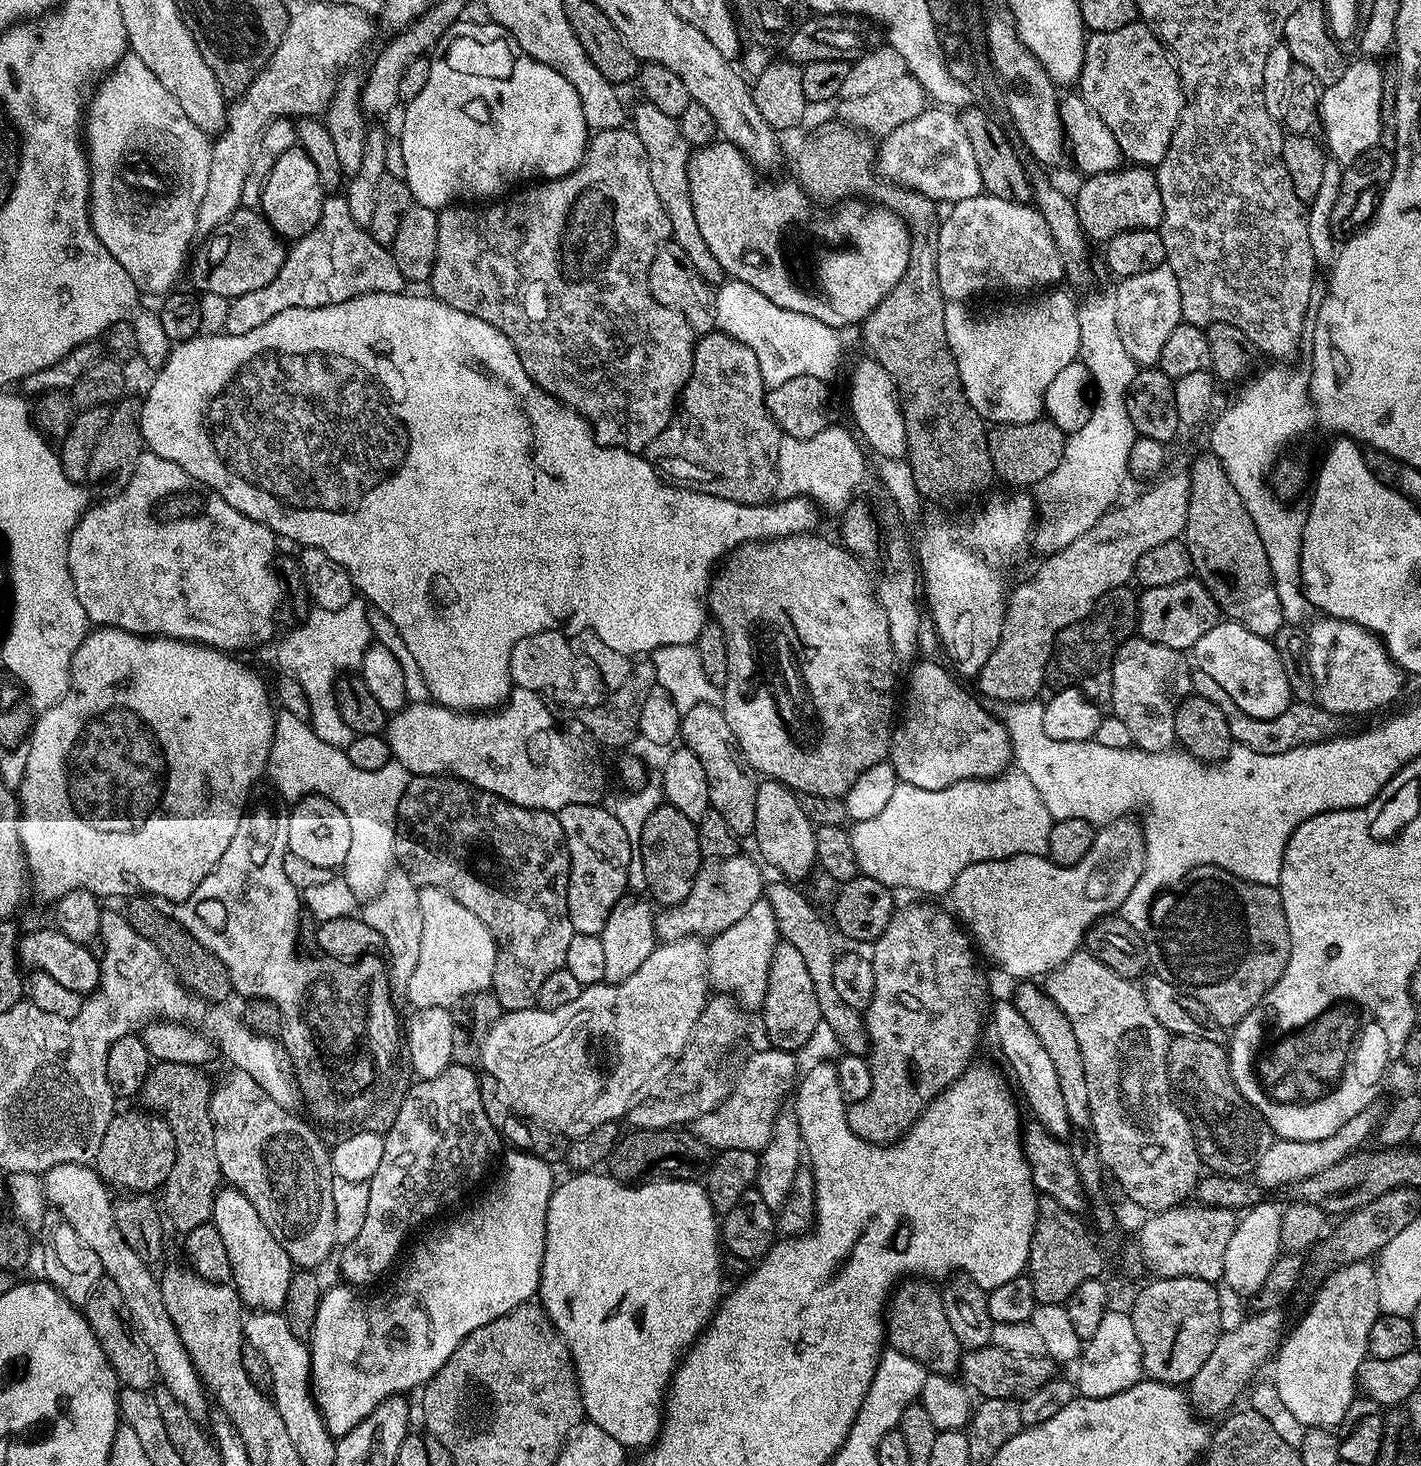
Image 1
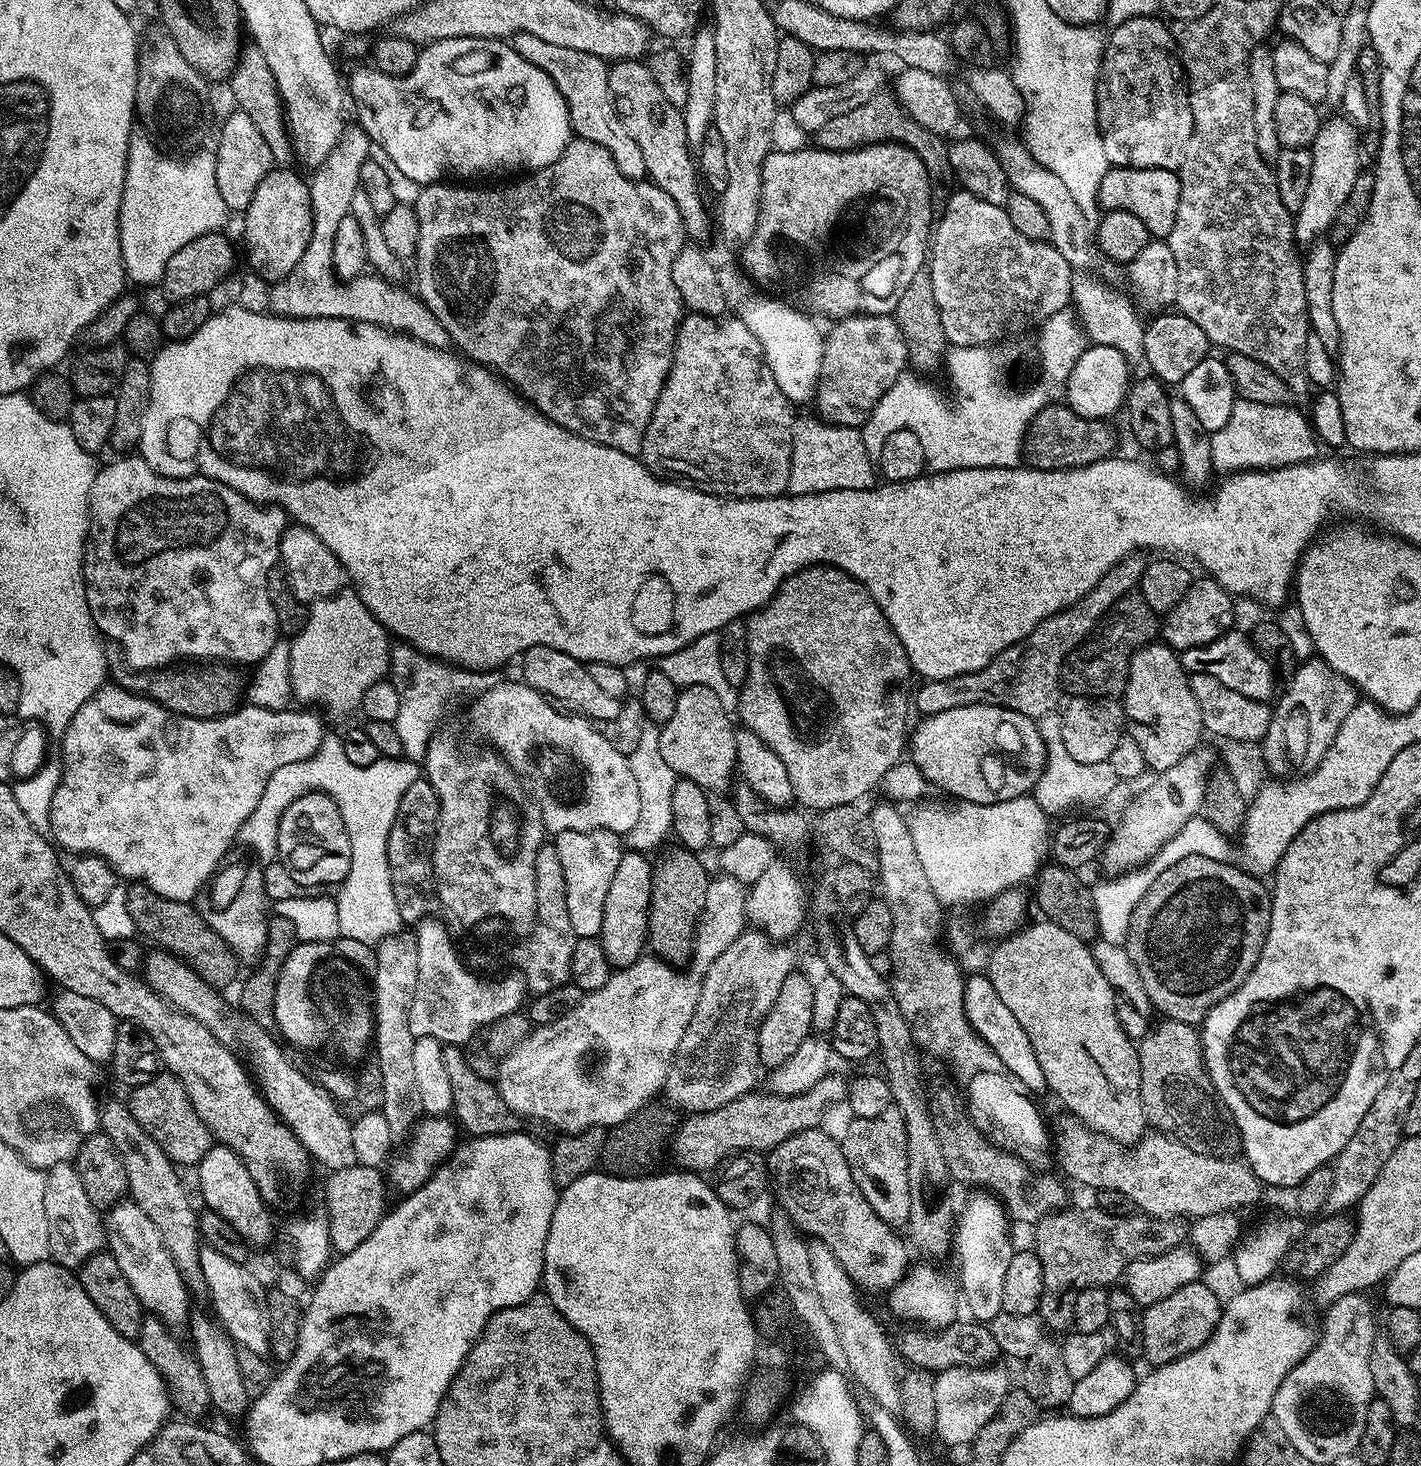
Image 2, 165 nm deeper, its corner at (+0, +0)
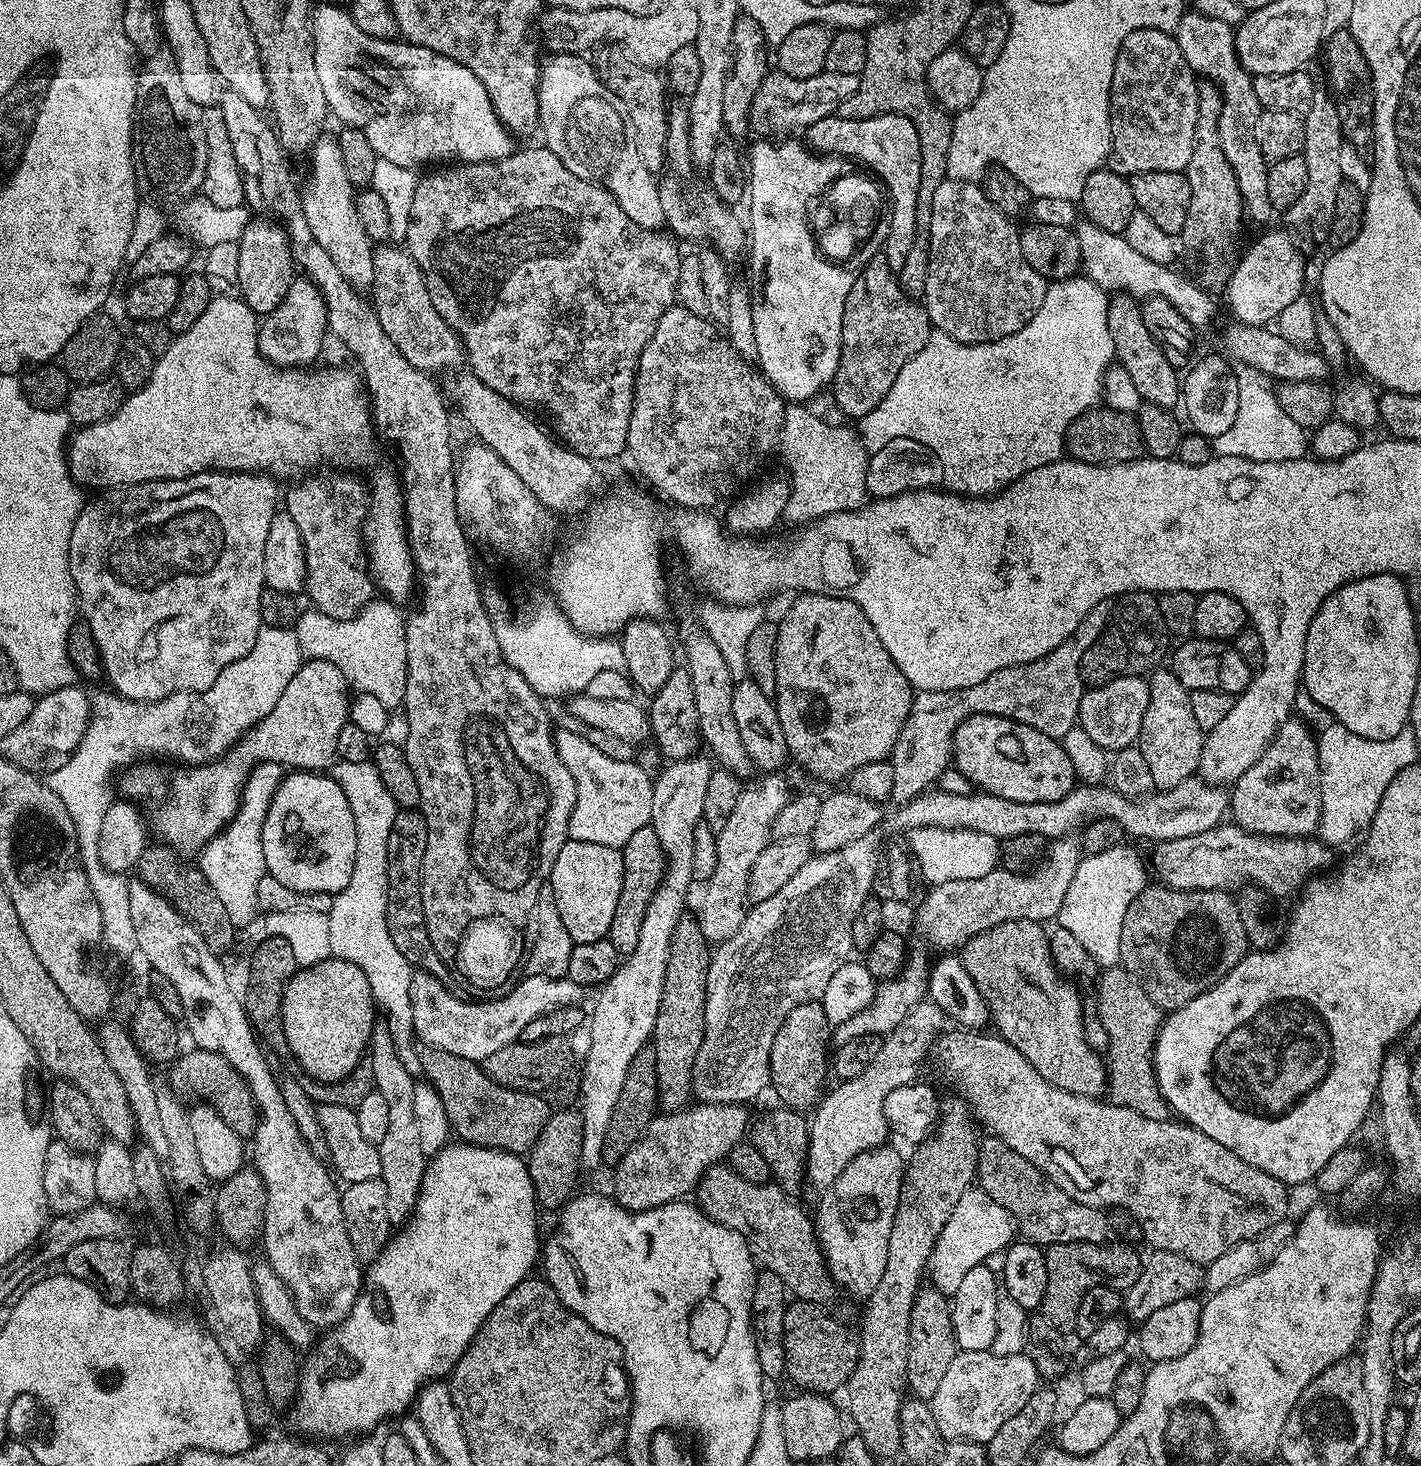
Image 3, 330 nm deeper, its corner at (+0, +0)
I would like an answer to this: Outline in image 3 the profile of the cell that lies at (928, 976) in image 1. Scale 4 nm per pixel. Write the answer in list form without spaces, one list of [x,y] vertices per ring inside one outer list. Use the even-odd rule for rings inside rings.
[[[889,1146],[871,1148],[869,1152],[858,1154],[838,1174],[833,1182],[830,1195],[832,1200],[820,1204],[820,1220],[815,1221],[816,1238],[820,1242],[820,1251],[830,1269],[830,1276],[837,1280],[848,1292],[860,1298],[866,1298],[878,1286],[882,1279],[882,1270],[886,1270],[886,1254],[890,1250],[890,1230],[894,1226],[894,1214],[900,1201],[900,1187],[904,1184],[905,1157],[900,1157]]]

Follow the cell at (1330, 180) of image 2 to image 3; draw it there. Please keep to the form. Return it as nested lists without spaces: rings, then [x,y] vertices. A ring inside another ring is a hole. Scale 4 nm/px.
[[[1268,232],[1260,236],[1240,256],[1236,268],[1231,269],[1227,277],[1228,284],[1228,308],[1232,311],[1231,319],[1246,325],[1268,326],[1275,322],[1282,310],[1290,305],[1294,298],[1305,291],[1304,287],[1304,256],[1300,248],[1284,232]]]

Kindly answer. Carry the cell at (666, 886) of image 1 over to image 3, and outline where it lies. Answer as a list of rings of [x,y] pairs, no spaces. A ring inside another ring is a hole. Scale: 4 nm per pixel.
[[[691,915],[681,916],[670,938],[666,978],[662,982],[662,998],[654,1033],[658,1104],[669,1113],[689,1107],[693,1099],[692,1071],[694,1058],[698,1058],[698,1046],[702,1046],[704,1037],[709,959],[710,944],[704,939],[698,922]]]

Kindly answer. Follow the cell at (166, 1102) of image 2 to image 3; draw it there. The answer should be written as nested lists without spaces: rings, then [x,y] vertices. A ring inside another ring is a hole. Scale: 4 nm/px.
[[[193,1047],[191,1051],[185,1051],[177,1056],[171,1065],[172,1073],[168,1076],[169,1082],[172,1083],[169,1084],[171,1091],[183,1094],[185,1097],[187,1097],[186,1095],[200,1096],[196,1098],[203,1098],[211,1104],[217,1114],[226,1122],[226,1126],[230,1126],[230,1130],[234,1130],[234,1134],[238,1134],[242,1138],[252,1137],[256,1132],[258,1119],[256,1103],[250,1094],[250,1086],[246,1086],[242,1074],[238,1074],[238,1070],[234,1070],[234,1066],[230,1066],[230,1062],[226,1062],[226,1058],[222,1054],[198,1047]]]

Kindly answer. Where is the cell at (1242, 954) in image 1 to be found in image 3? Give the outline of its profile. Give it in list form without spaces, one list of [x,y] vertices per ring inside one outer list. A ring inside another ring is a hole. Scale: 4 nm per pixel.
[[[1145,887],[1122,918],[1120,964],[1162,1010],[1186,1006],[1221,980],[1249,951],[1237,901],[1219,887],[1174,889]]]

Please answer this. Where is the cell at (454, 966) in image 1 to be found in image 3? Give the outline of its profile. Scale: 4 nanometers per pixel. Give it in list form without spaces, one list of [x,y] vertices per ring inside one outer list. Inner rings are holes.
[[[423,970],[412,973],[410,1006],[415,1039],[477,1062],[494,1054],[494,1050],[502,1050],[502,1046],[517,1043],[534,1018],[542,1018],[559,1008],[579,1005],[585,992],[581,985],[567,978],[525,975],[517,979],[514,987],[500,999],[477,1002],[455,991],[452,993],[442,981],[440,976],[432,976]]]

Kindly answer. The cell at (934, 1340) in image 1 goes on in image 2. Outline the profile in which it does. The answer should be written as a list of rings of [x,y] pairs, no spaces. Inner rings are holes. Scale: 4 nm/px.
[[[823,1127],[802,1130],[802,1134],[794,1134],[786,1138],[786,1142],[782,1142],[767,1153],[771,1191],[773,1193],[776,1191],[777,1202],[784,1207],[781,1209],[792,1219],[797,1229],[805,1237],[825,1244],[834,1254],[834,1258],[838,1258],[842,1270],[846,1270],[846,1274],[852,1279],[854,1285],[862,1290],[865,1288],[868,1292],[891,1293],[892,1288],[910,1271],[909,1245],[903,1239],[900,1241],[892,1233],[895,1232],[893,1225],[882,1222],[882,1218],[874,1214],[866,1198],[862,1198],[844,1157],[841,1141],[837,1137],[835,1140],[830,1133],[824,1131]]]

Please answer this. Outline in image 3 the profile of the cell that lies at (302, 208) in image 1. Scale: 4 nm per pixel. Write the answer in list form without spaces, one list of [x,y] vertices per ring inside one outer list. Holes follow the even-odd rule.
[[[271,218],[249,219],[238,242],[239,299],[243,300],[245,306],[255,312],[257,317],[263,318],[276,309],[278,302],[282,302],[293,279],[292,251],[283,228]]]

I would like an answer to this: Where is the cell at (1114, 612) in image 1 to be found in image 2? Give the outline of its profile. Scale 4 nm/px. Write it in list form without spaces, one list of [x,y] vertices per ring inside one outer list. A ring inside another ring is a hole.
[[[1133,590],[1112,607],[1112,611],[1100,621],[1095,630],[1082,641],[1064,660],[1060,683],[1069,697],[1099,696],[1116,698],[1121,695],[1128,681],[1132,655],[1139,648],[1153,643],[1161,631],[1158,613]]]

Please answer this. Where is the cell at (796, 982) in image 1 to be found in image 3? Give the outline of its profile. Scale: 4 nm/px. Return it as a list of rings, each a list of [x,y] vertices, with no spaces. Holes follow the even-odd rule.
[[[819,1000],[802,1002],[786,1014],[786,1022],[782,1022],[778,1034],[774,1034],[774,1046],[770,1046],[770,1066],[768,1067],[768,1079],[771,1091],[776,1091],[776,1096],[781,1105],[793,1108],[796,1112],[807,1113],[815,1109],[820,1103],[825,1091],[824,1079],[830,1076],[830,1045],[834,1025],[826,1018],[826,1010]]]

